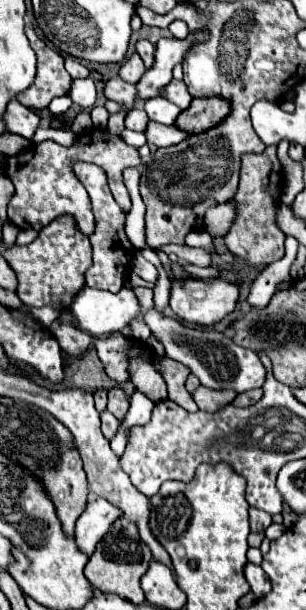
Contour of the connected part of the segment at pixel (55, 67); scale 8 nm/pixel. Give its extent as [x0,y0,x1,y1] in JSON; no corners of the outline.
[16,23,72,111]

